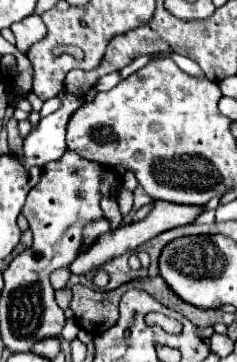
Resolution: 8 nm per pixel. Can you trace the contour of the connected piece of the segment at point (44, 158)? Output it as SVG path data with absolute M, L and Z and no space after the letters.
M60 90L58 98L62 106L50 116L42 118L38 130L32 130L32 134L26 138L26 154L40 154L40 176L46 162L58 160L66 152L66 124L74 110L86 104L82 96L76 96L68 90Z

